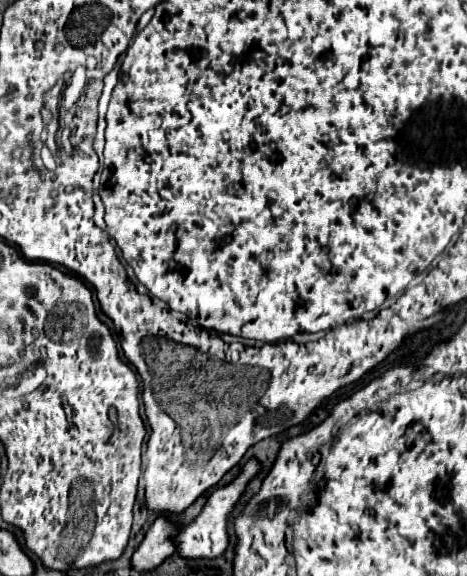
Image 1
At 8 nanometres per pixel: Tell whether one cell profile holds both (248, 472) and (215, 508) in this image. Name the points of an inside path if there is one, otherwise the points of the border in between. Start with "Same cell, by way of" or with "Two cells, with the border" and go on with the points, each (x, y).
Same cell, by way of (222, 505)

